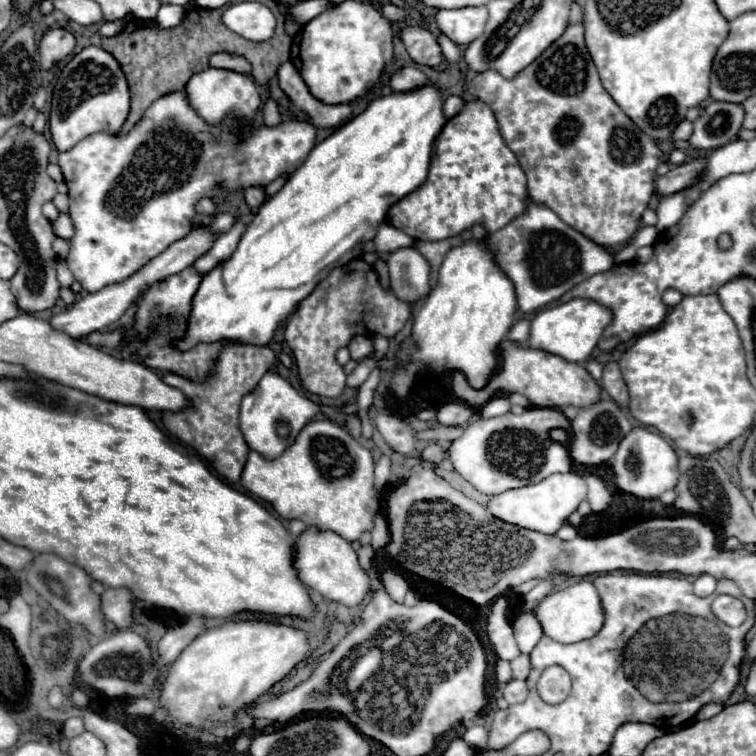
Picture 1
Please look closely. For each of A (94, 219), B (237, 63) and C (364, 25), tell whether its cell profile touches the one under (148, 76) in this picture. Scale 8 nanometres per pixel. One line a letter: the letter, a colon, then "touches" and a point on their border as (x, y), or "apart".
A: touches (146, 108)
B: touches (232, 54)
C: touches (290, 47)

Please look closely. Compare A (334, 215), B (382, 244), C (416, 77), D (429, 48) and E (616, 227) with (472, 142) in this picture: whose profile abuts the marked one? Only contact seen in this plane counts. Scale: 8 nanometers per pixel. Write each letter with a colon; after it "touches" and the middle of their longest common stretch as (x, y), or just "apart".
A: touches (429, 165)
B: touches (400, 229)
C: apart
D: apart
E: touches (507, 144)

